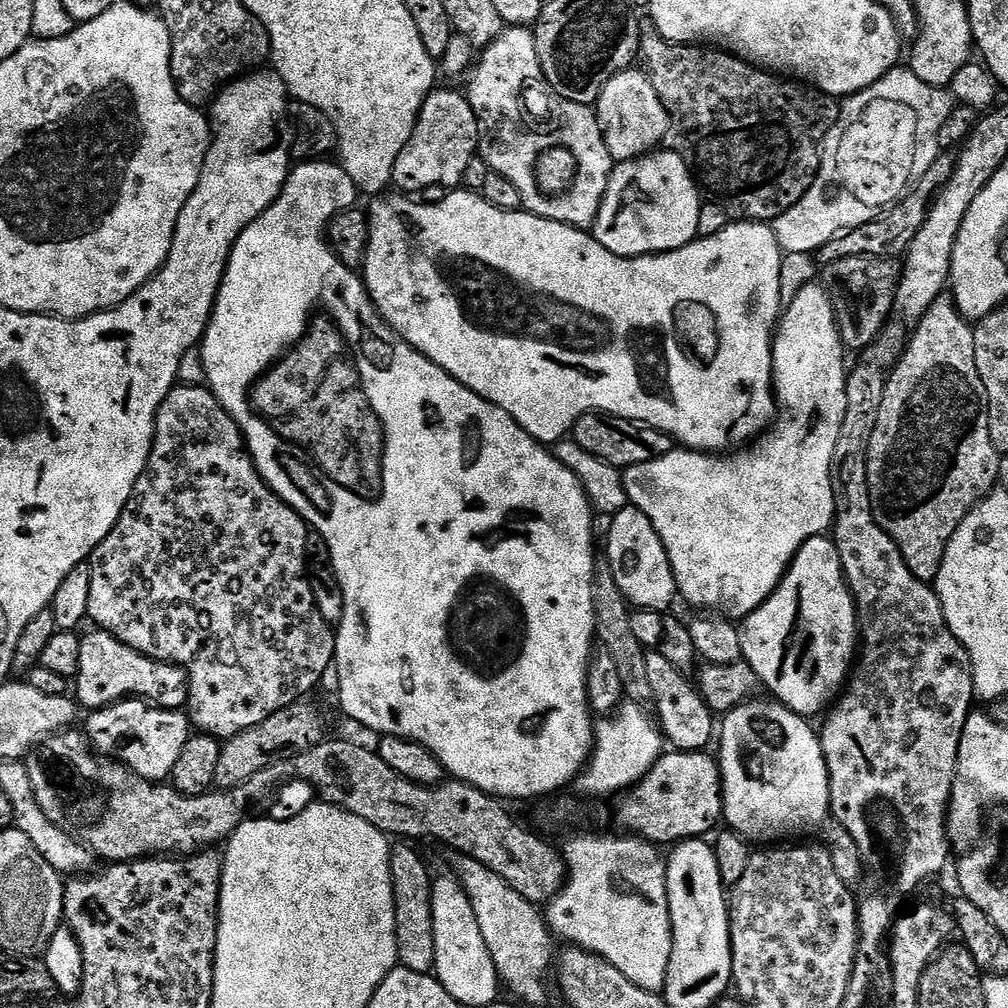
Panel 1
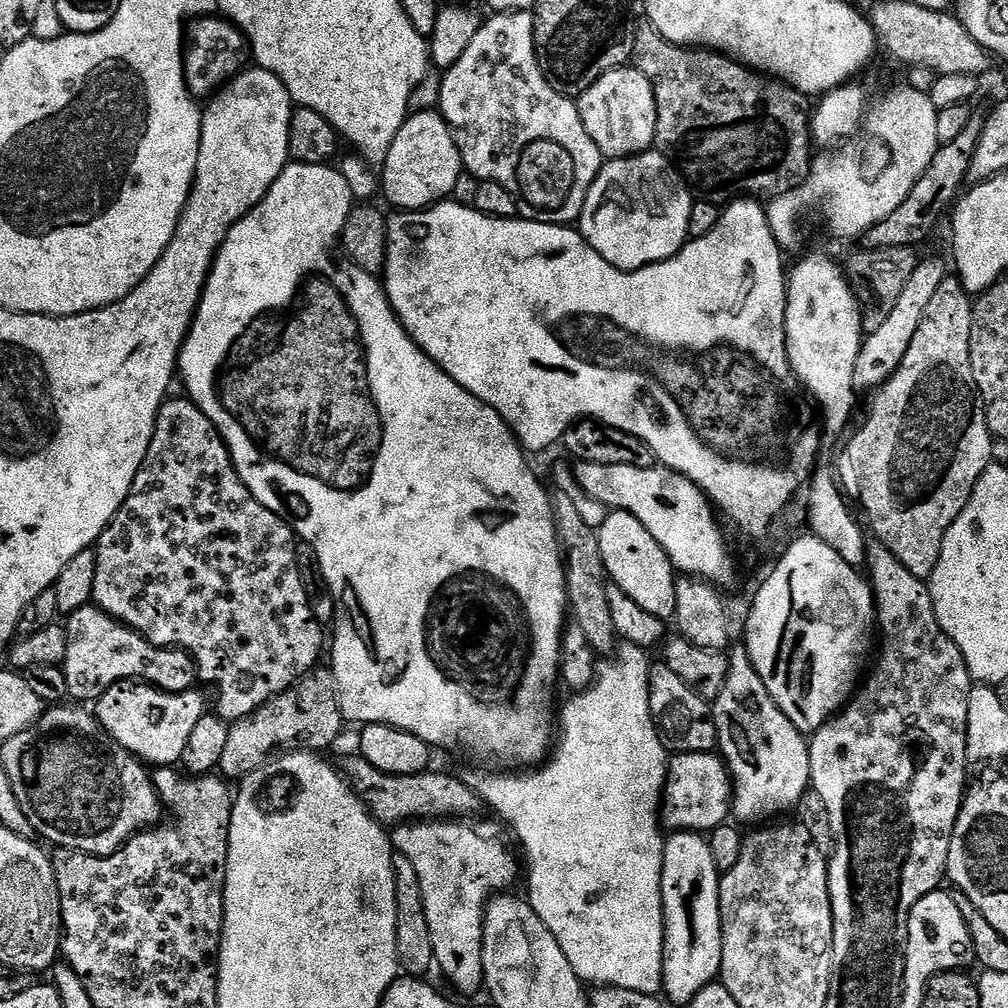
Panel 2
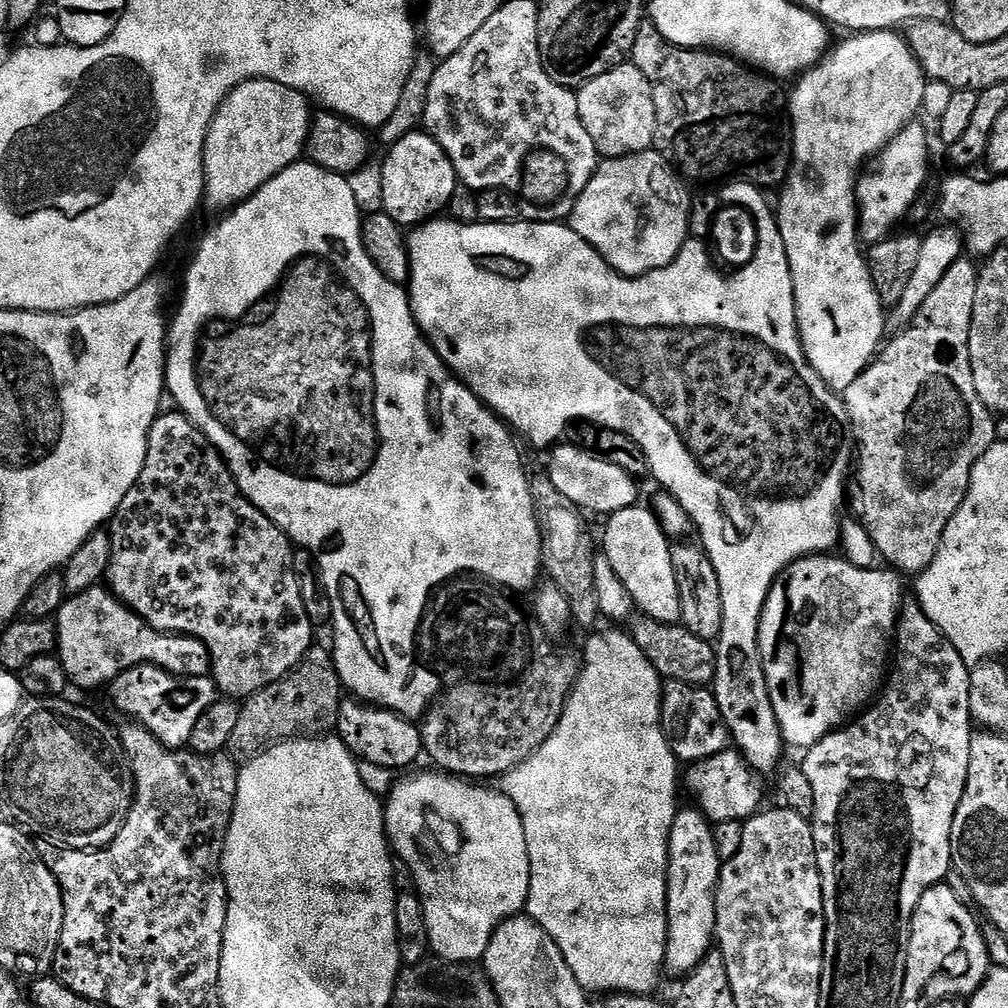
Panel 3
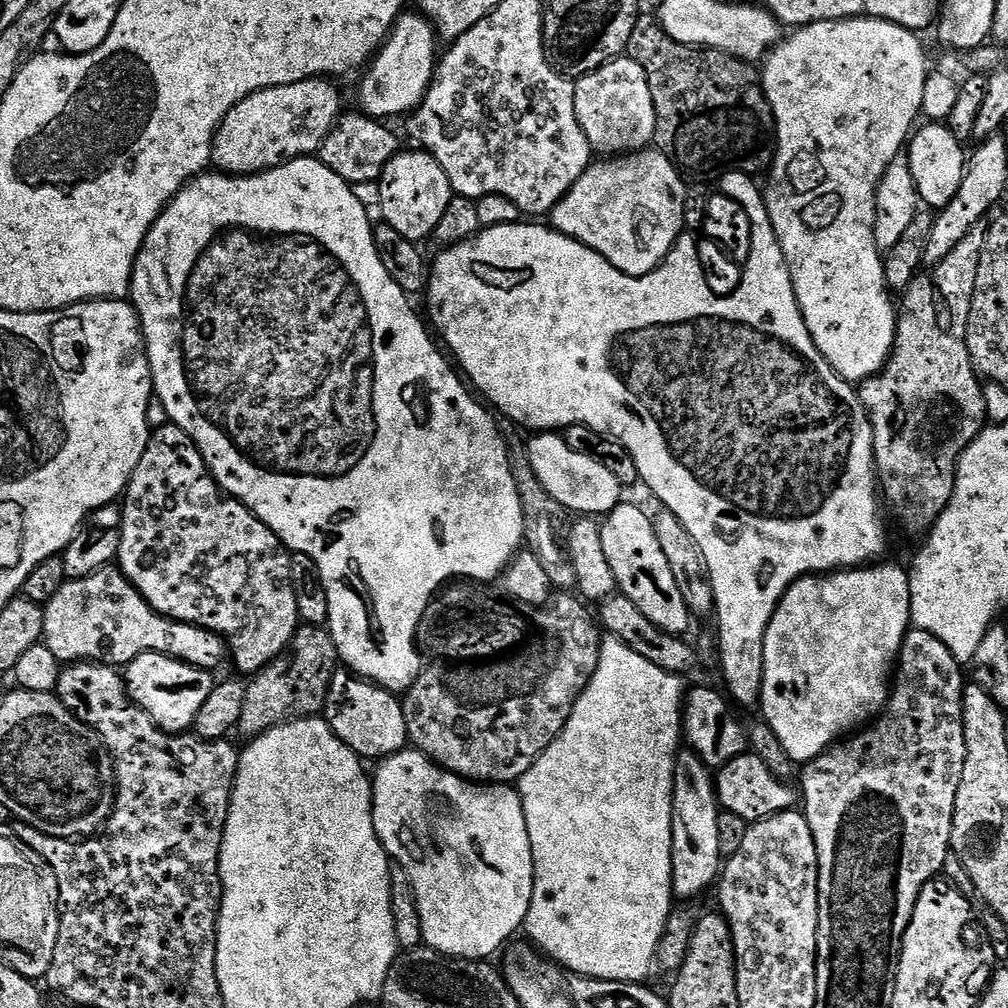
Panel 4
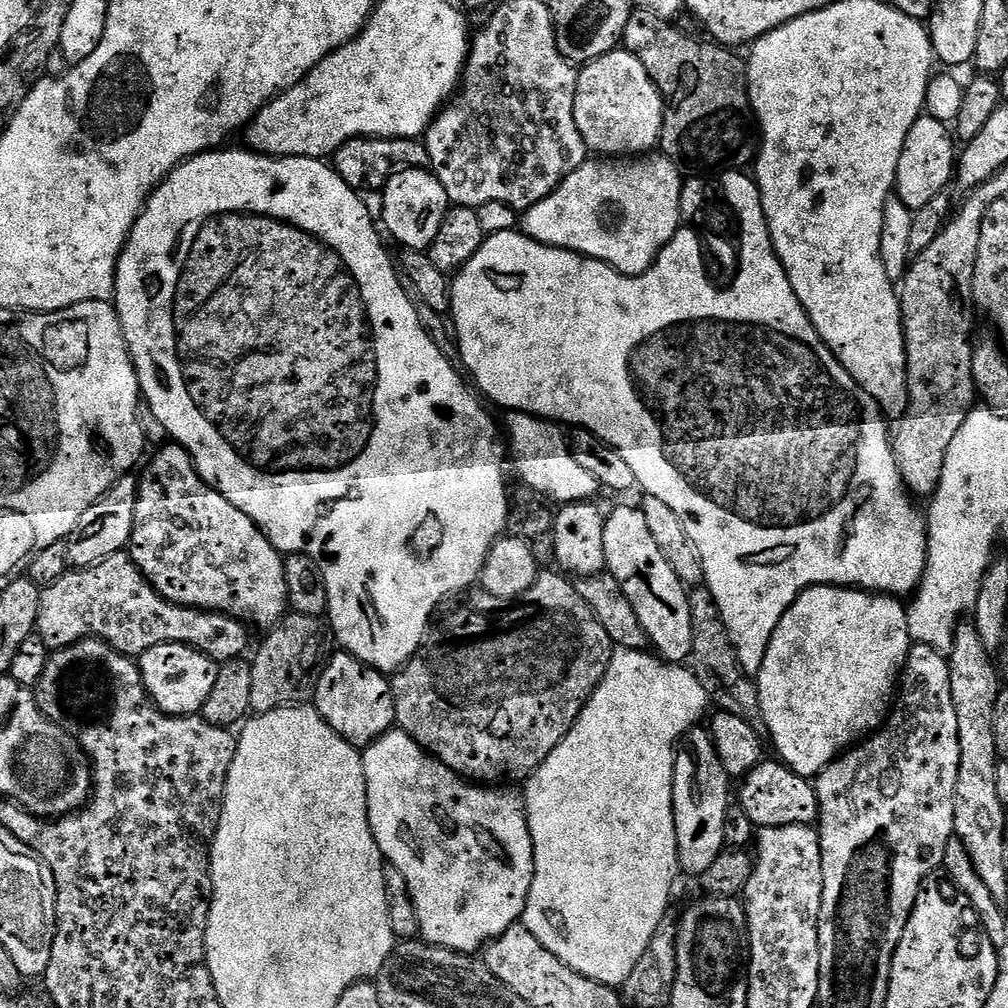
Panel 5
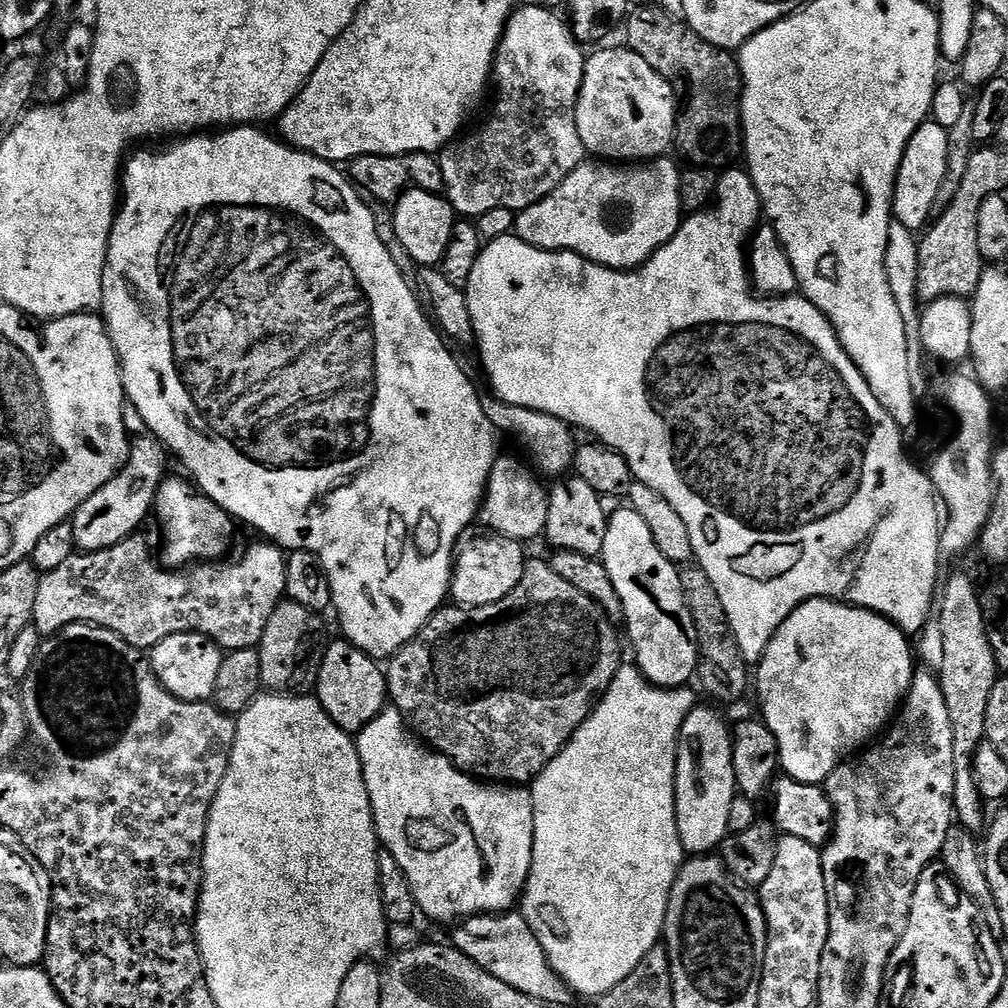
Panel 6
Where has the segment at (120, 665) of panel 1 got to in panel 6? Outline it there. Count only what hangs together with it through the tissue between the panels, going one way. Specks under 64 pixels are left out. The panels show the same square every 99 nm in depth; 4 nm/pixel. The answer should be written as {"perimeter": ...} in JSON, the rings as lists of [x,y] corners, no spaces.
{"perimeter":[[[137,534],[106,550],[74,554],[66,558],[62,566],[43,573],[38,586],[38,598],[34,598],[32,615],[32,624],[40,631],[41,637],[50,637],[71,624],[96,624],[118,634],[118,638],[141,650],[151,650],[155,644],[162,642],[162,638],[183,632],[208,636],[225,653],[259,645],[266,630],[266,622],[270,622],[270,614],[274,614],[286,596],[288,562],[285,549],[271,542],[252,544],[245,550],[244,560],[200,562],[187,569],[188,576],[180,576],[184,574],[169,570],[157,557],[157,561],[152,557],[142,537]]]}

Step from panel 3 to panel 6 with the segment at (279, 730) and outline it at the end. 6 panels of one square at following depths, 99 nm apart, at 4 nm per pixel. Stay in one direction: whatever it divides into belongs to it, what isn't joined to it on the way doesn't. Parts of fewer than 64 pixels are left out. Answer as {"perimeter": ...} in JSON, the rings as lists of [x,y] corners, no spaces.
{"perimeter":[[[289,599],[278,605],[274,614],[270,614],[270,622],[266,622],[266,630],[258,645],[262,685],[269,693],[307,696],[315,689],[326,647],[324,619],[321,613],[312,612]]]}

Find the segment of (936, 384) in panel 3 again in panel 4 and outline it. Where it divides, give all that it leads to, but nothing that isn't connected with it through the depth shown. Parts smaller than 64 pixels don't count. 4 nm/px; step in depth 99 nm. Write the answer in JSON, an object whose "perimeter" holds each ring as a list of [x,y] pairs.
{"perimeter":[[[978,226],[942,262],[938,262],[931,269],[929,276],[925,274],[917,275],[912,281],[908,291],[903,293],[901,302],[898,304],[898,315],[896,318],[896,340],[892,343],[892,355],[888,357],[884,369],[877,372],[875,376],[869,376],[867,380],[859,385],[858,391],[860,401],[864,404],[864,409],[868,412],[868,418],[872,423],[872,437],[874,438],[874,454],[876,455],[876,474],[878,477],[878,488],[882,493],[883,503],[892,511],[892,516],[908,532],[921,532],[927,534],[932,531],[936,520],[946,510],[950,498],[954,494],[954,482],[956,481],[956,467],[960,461],[960,455],[970,447],[977,436],[986,427],[986,417],[984,414],[984,390],[981,377],[976,375],[976,367],[972,365],[972,359],[968,353],[968,343],[966,342],[966,330],[968,329],[968,319],[970,318],[970,302],[974,298],[974,278],[978,278],[978,262],[982,258],[982,246],[984,245],[985,229]]]}

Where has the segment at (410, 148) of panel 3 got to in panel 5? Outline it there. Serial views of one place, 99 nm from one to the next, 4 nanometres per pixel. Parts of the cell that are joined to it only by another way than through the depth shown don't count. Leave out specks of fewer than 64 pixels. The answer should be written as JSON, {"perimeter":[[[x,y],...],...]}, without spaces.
{"perimeter":[[[407,168],[389,178],[383,196],[384,224],[389,234],[404,248],[429,249],[450,209],[442,182],[428,168]]]}

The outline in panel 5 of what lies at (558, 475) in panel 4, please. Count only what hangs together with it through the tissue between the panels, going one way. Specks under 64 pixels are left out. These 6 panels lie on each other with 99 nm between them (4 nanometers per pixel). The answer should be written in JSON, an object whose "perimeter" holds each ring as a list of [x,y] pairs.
{"perimeter":[[[508,412],[508,444],[512,447],[512,460],[516,463],[516,472],[528,488],[533,488],[540,496],[549,496],[557,500],[557,505],[579,504],[593,499],[598,485],[593,476],[582,470],[574,462],[565,437],[560,437],[561,429],[555,423],[528,416],[524,412]]]}

